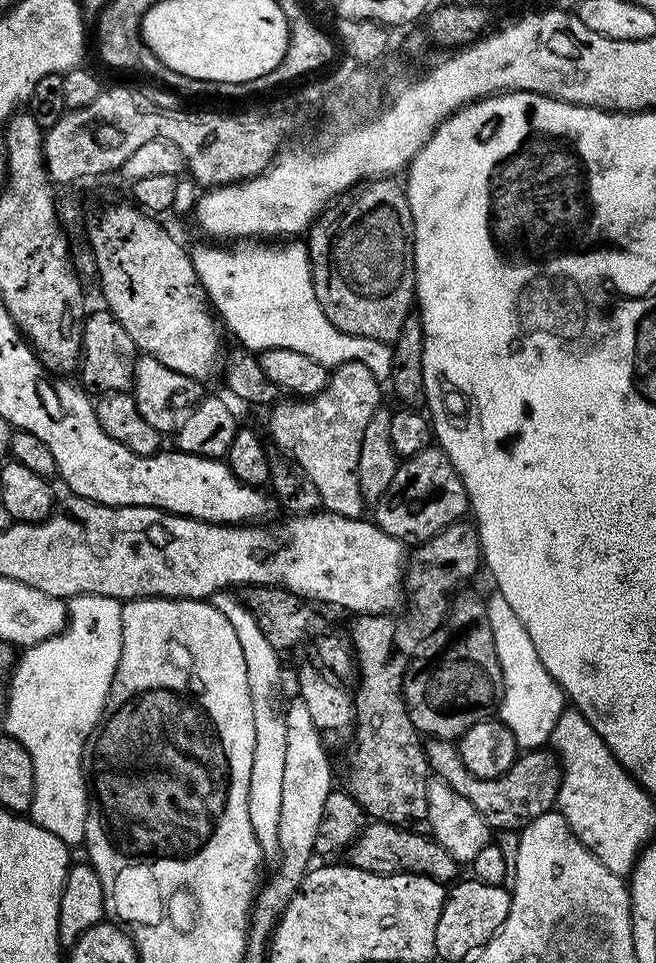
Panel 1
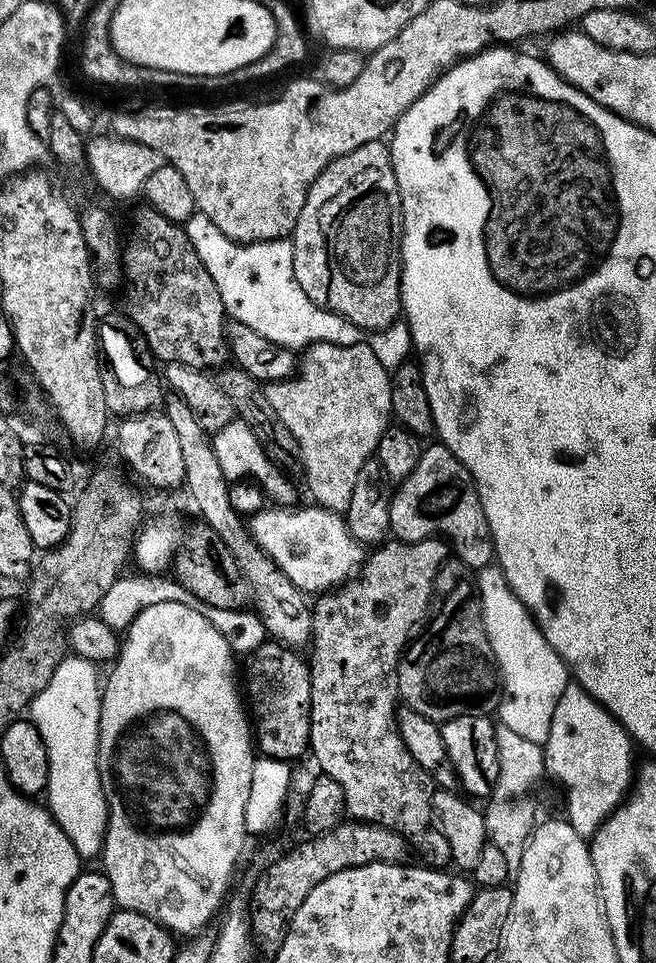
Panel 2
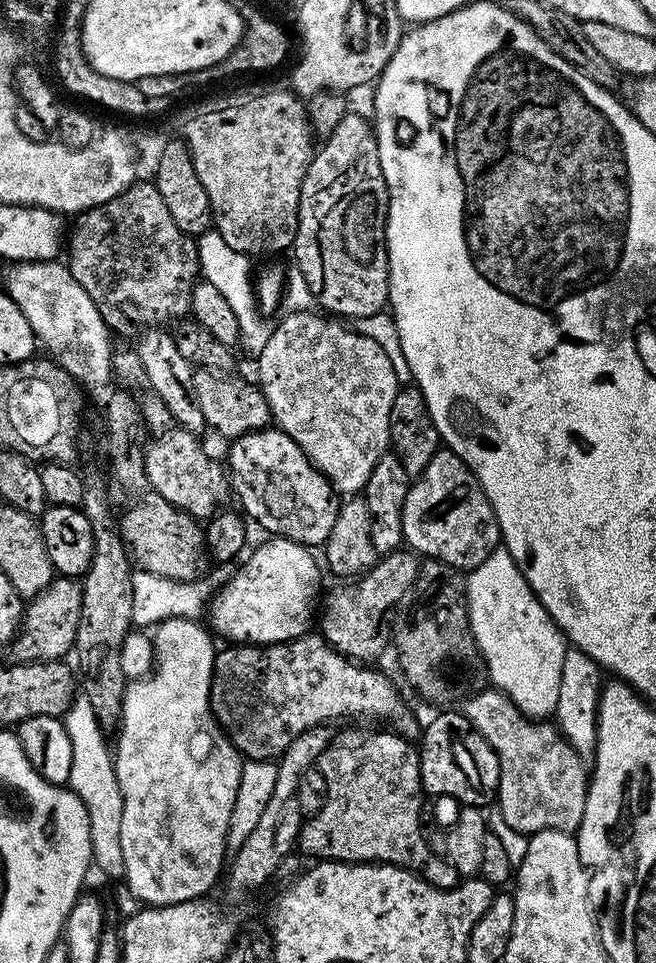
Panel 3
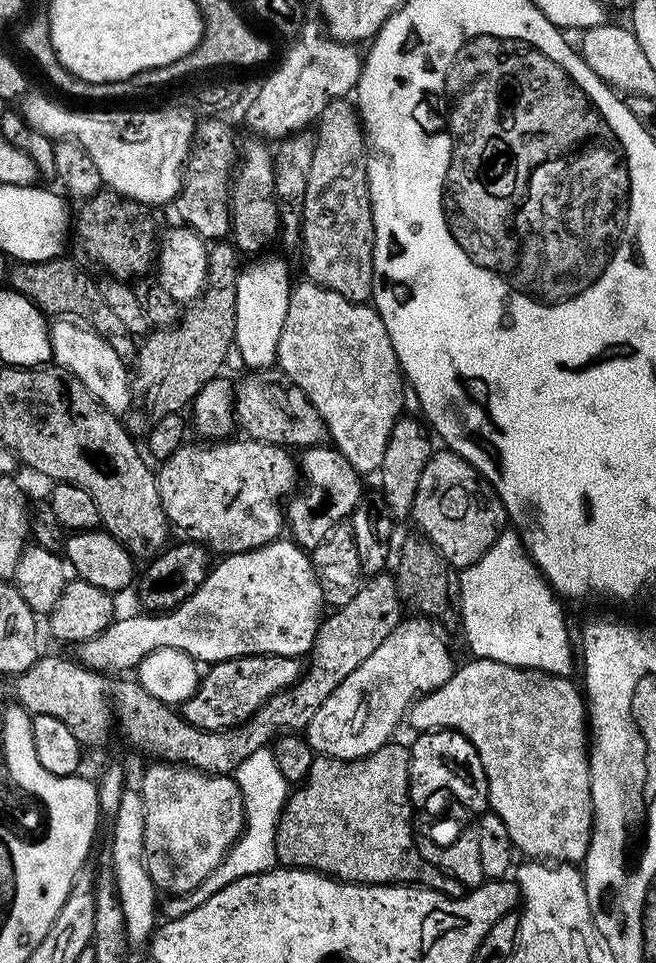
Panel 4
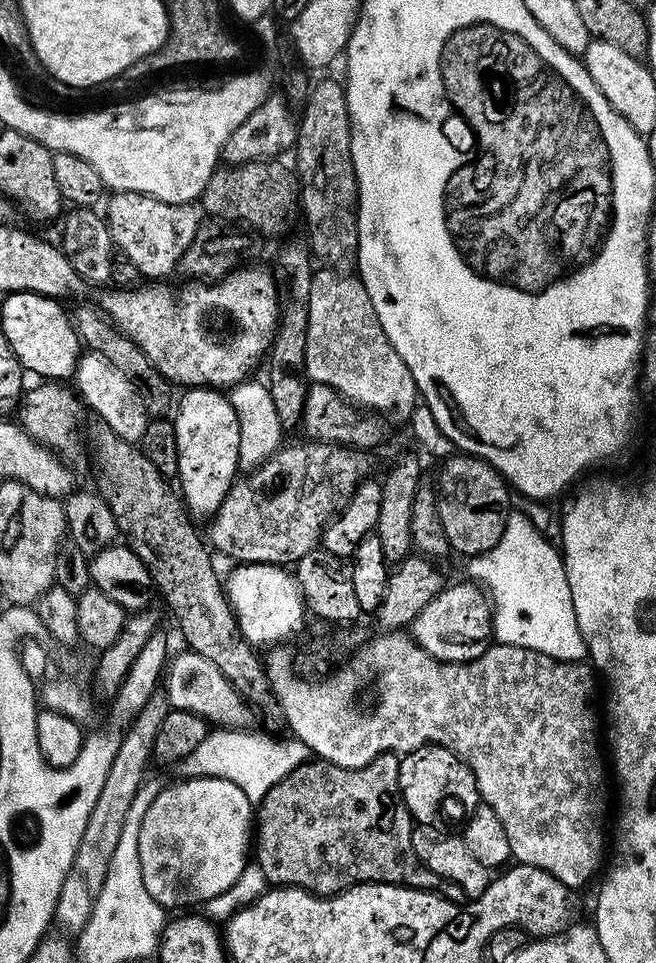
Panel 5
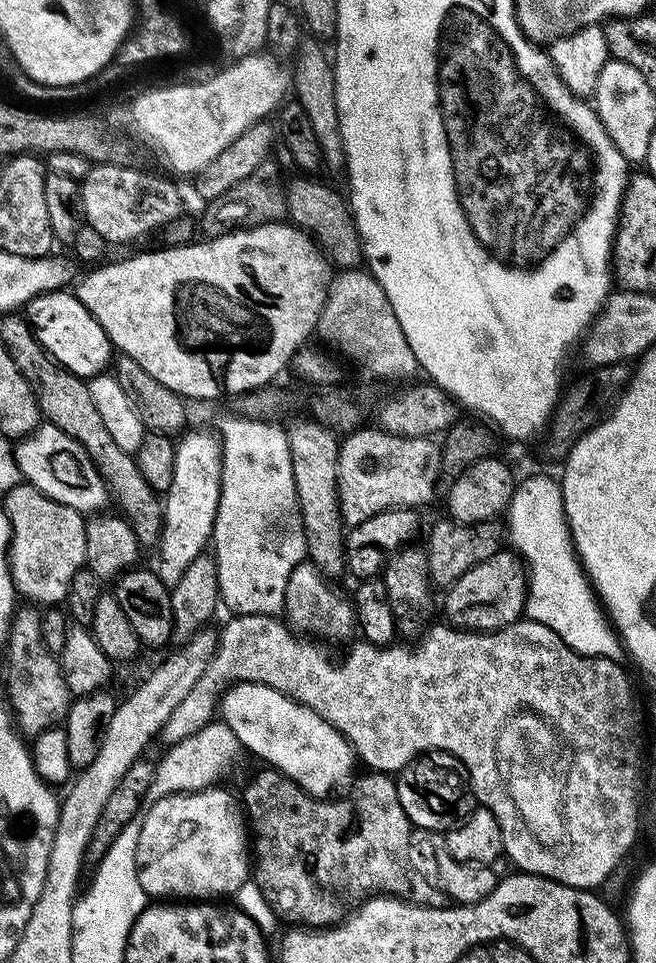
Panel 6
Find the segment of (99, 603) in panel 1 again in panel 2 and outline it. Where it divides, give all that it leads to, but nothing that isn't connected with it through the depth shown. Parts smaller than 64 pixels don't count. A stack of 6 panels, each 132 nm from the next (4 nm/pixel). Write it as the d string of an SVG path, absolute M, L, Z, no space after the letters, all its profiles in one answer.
M69 655L30 705L30 719L42 734L48 751L46 807L84 862L101 855L104 831L108 829L108 803L98 770L102 676L96 673L96 668L93 661Z

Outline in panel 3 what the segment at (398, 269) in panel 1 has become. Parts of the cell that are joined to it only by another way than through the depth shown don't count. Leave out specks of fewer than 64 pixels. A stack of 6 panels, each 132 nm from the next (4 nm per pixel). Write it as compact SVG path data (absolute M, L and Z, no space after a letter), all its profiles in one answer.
M353 114L345 115L337 126L337 130L328 136L318 151L312 157L312 163L308 165L308 172L304 175L302 182L302 190L300 191L300 225L296 231L296 243L294 245L294 253L296 252L296 260L300 263L298 268L299 275L304 277L304 281L308 283L308 289L312 291L315 303L321 304L325 313L331 314L336 318L345 318L344 316L352 316L353 321L361 320L364 316L373 316L379 312L385 311L389 307L388 303L388 249L384 243L384 231L388 225L388 183L382 174L382 166L380 165L380 155L378 154L378 146L376 145L376 134L371 123L368 124L360 116Z

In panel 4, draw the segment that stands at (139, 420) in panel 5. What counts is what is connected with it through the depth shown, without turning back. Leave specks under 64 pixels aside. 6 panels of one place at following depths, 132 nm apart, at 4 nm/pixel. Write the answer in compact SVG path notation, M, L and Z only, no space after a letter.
M56 318L51 321L48 333L52 347L52 360L55 367L73 376L106 410L118 417L134 402L131 392L131 375L129 365L120 357L118 350L106 342L97 332L72 318Z

